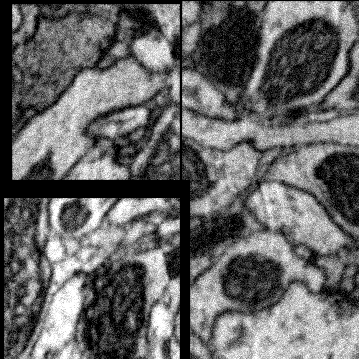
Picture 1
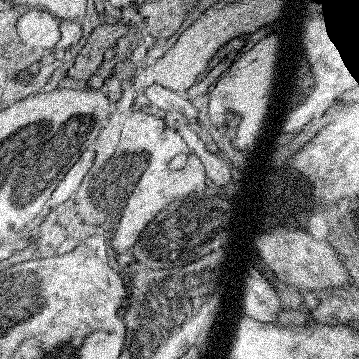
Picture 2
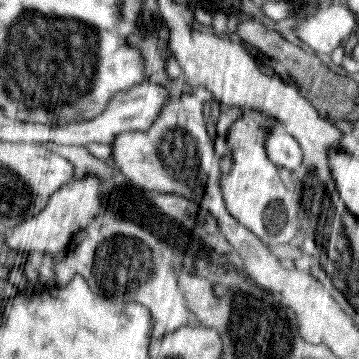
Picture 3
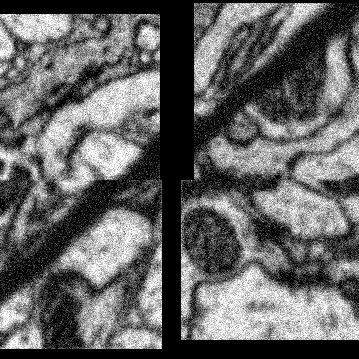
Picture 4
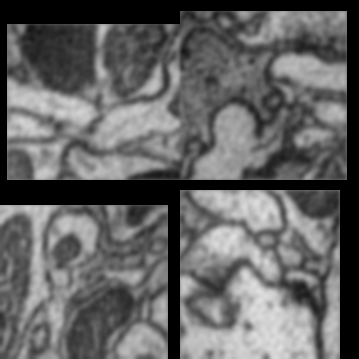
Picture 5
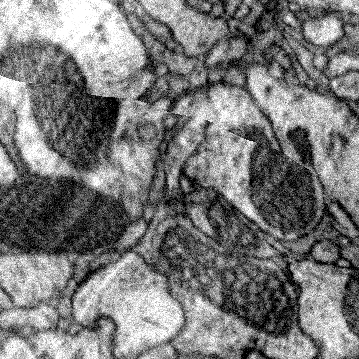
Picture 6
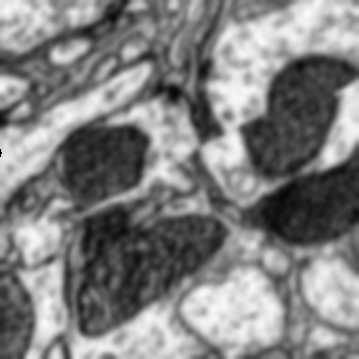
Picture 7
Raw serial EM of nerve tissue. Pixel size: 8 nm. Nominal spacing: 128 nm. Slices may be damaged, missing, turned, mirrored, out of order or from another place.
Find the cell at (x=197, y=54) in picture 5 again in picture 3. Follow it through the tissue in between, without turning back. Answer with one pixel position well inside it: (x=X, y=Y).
(x=332, y=91)

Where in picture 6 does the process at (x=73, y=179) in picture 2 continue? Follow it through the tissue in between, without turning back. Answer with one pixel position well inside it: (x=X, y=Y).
(x=344, y=225)

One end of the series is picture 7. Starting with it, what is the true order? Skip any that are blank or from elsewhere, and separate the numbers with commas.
7, 6, 2, 4, 3, 1, 5

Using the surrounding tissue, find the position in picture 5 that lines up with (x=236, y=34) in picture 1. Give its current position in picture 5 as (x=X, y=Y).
(x=58, y=37)

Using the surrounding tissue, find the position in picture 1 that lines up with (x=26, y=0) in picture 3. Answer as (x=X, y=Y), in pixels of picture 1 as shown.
(x=322, y=20)

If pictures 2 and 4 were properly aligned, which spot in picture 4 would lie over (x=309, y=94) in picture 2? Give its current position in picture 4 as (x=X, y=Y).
(x=324, y=80)

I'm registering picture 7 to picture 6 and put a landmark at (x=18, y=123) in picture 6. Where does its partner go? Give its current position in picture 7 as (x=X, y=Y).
(x=352, y=116)

